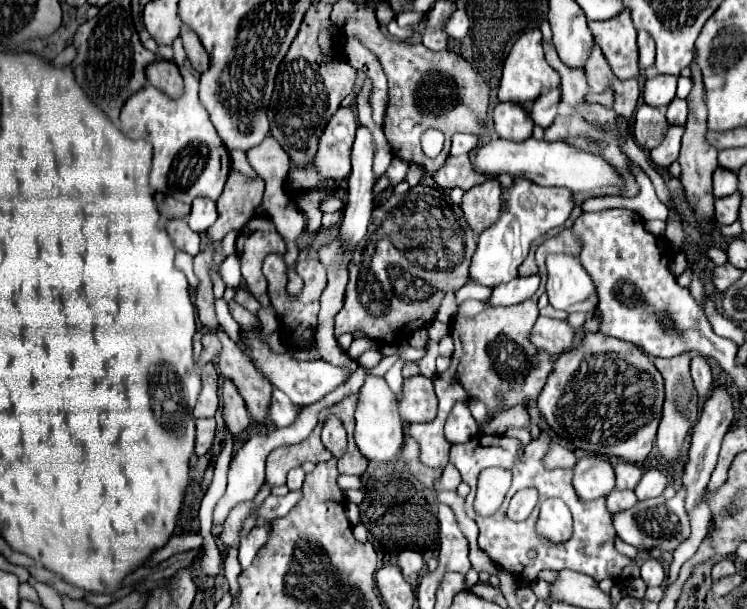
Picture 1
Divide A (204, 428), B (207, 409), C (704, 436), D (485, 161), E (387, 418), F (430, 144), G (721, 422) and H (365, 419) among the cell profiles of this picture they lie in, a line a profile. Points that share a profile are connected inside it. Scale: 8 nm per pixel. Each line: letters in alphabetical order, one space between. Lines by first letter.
A
B
C G
D
E H
F

